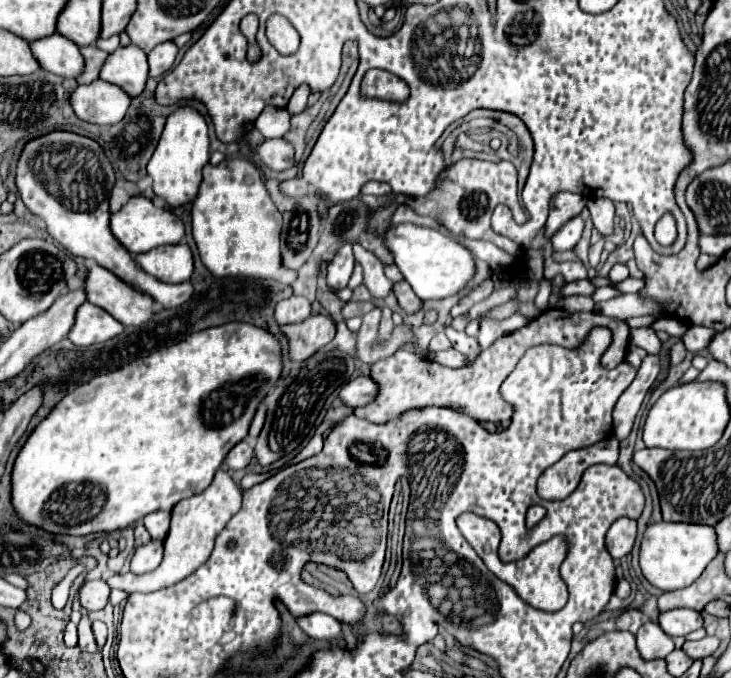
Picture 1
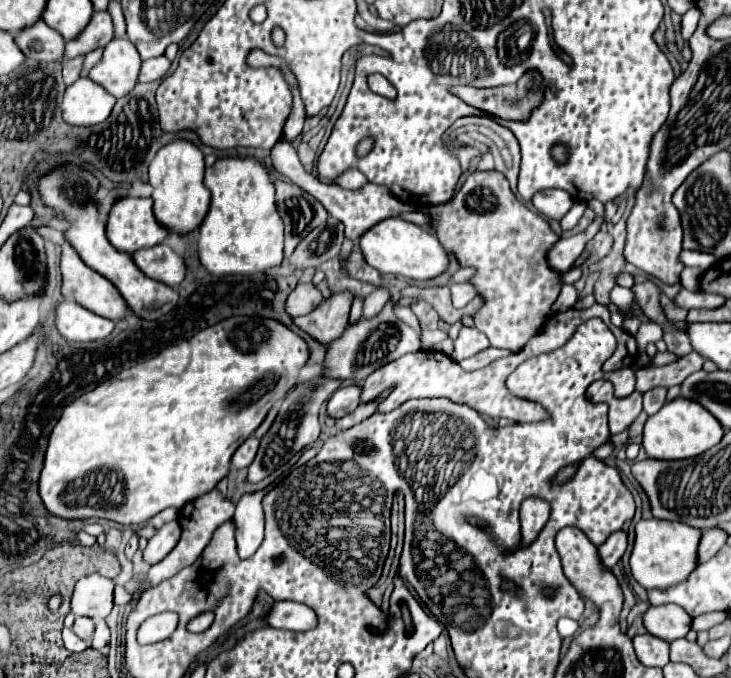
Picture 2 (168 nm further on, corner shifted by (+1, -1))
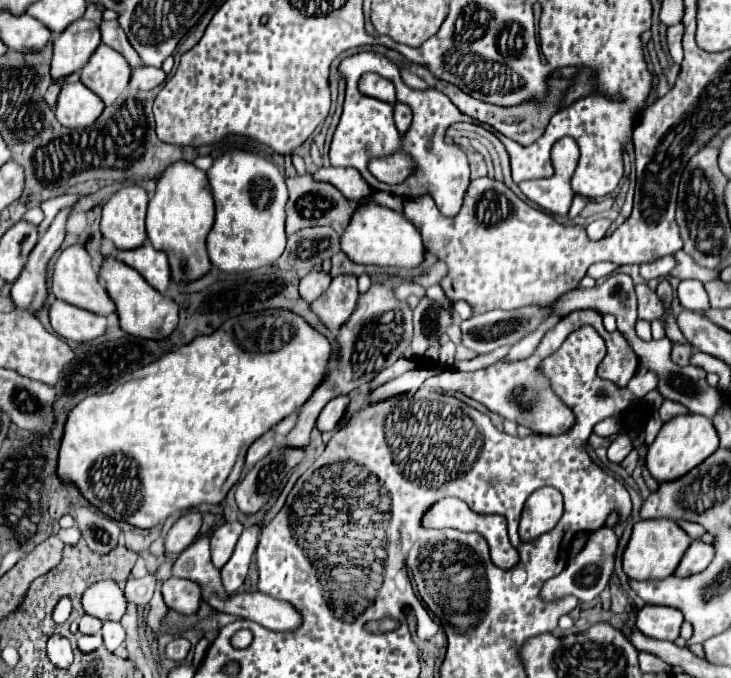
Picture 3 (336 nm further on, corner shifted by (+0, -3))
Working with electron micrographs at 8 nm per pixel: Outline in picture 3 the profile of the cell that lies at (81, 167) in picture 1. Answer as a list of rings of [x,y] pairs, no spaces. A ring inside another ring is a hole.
[[[106,257],[100,265],[100,277],[104,281],[104,287],[112,301],[116,303],[116,311],[120,317],[120,327],[134,335],[134,337],[146,337],[146,339],[162,339],[170,335],[178,323],[178,305],[170,297],[158,293],[154,287],[144,281],[144,277],[130,269],[126,263],[118,261],[116,257]]]

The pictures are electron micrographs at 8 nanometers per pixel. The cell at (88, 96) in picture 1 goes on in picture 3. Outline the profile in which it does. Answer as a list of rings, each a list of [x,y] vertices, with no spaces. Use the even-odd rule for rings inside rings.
[[[82,81],[66,83],[56,103],[56,119],[64,127],[88,127],[102,115],[104,107],[102,99],[90,93]]]

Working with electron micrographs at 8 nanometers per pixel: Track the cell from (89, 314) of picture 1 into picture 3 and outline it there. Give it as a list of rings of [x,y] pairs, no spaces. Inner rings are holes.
[[[54,301],[50,307],[52,329],[70,341],[86,343],[106,333],[106,317],[90,313],[86,309],[74,307],[66,301]]]

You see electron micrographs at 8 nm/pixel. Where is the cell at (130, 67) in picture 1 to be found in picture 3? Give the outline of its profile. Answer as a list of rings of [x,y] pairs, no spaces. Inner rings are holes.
[[[100,45],[80,73],[80,81],[98,93],[106,105],[112,105],[120,97],[120,93],[128,87],[130,77],[130,65],[126,65],[124,57],[108,45]]]

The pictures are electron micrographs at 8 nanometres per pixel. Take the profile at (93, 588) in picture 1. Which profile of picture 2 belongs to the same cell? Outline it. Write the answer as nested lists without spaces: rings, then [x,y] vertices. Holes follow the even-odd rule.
[[[87,575],[75,585],[71,597],[71,611],[75,615],[85,615],[95,621],[105,619],[113,609],[113,579],[101,575]]]

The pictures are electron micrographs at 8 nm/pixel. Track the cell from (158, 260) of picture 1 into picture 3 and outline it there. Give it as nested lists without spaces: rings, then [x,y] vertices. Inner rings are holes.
[[[150,243],[132,249],[132,251],[118,251],[116,259],[124,261],[132,269],[136,269],[154,289],[166,293],[172,277],[170,277],[170,263],[166,253],[160,253]]]

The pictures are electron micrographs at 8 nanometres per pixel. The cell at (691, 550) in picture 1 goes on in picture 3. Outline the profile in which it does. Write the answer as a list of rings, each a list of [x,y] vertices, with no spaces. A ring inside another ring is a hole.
[[[642,519],[642,521],[634,523],[632,537],[630,537],[628,547],[624,551],[624,557],[622,557],[624,573],[630,579],[636,579],[636,581],[666,579],[666,577],[674,575],[674,571],[678,569],[678,565],[680,565],[686,549],[690,547],[690,543],[692,543],[690,535],[676,521],[670,521],[670,519]]]

